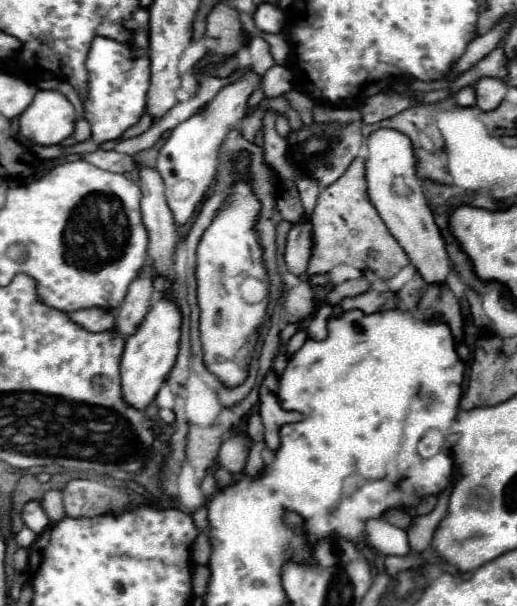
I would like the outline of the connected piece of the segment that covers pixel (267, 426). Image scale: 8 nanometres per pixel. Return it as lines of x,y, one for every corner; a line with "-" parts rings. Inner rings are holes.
270,370
259,388
259,413
264,424
264,440
270,450
276,450
280,444
280,434
278,434
280,426
286,424
286,420
300,418
296,412
282,410
278,396
276,396
276,388
278,388
278,378
274,370

